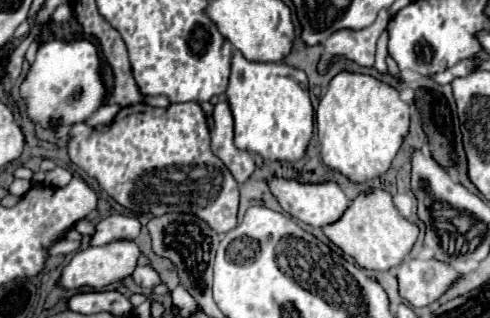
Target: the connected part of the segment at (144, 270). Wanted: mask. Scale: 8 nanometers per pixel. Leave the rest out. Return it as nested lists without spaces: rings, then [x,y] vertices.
[[[136,267],[132,279],[134,279],[140,287],[144,287],[144,289],[154,289],[156,285],[162,283],[158,271],[154,271],[152,267]]]

